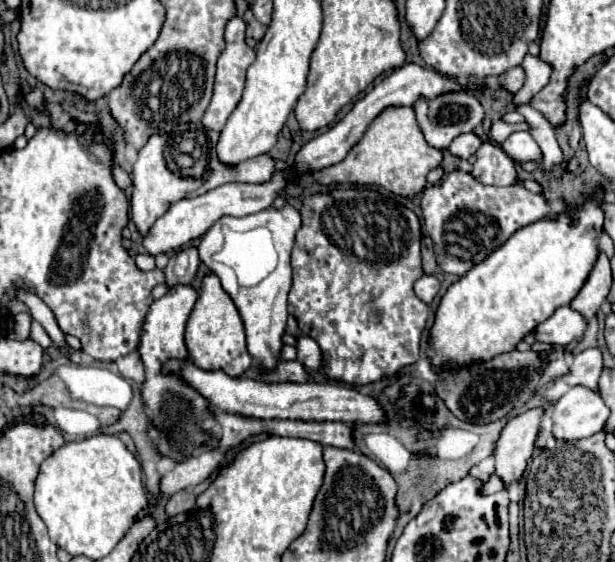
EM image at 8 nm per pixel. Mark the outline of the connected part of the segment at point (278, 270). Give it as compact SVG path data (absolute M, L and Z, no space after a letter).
M283 205L281 209L267 207L257 215L245 217L223 217L215 223L199 243L199 257L205 265L221 279L223 289L235 301L247 331L247 349L253 357L261 359L261 369L273 369L279 361L279 353L283 347L283 333L287 325L287 293L291 289L291 249L295 241L295 233L301 227L301 215L295 207Z

